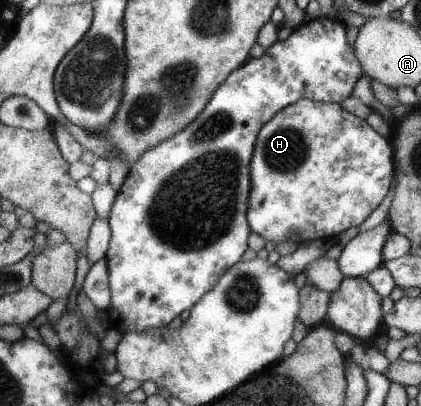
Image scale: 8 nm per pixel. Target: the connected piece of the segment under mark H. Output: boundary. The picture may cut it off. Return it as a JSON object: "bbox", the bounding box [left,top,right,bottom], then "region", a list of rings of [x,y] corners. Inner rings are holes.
{"bbox":[249,98,394,244],"region":[[[308,98],[298,101],[282,108],[276,116],[262,127],[258,133],[254,152],[254,193],[249,193],[250,198],[250,229],[254,229],[258,235],[268,241],[280,243],[282,241],[294,241],[296,244],[321,240],[324,238],[335,238],[340,236],[348,228],[356,227],[364,223],[365,219],[376,211],[381,201],[389,193],[390,181],[394,173],[394,163],[392,163],[392,147],[390,143],[380,137],[366,120],[363,120],[348,111],[344,111],[340,104],[332,102],[317,102]]]}

